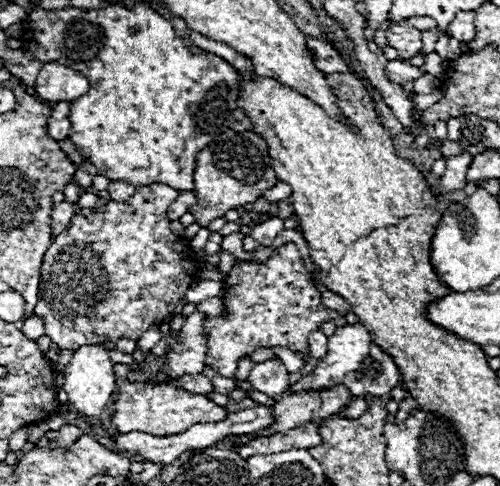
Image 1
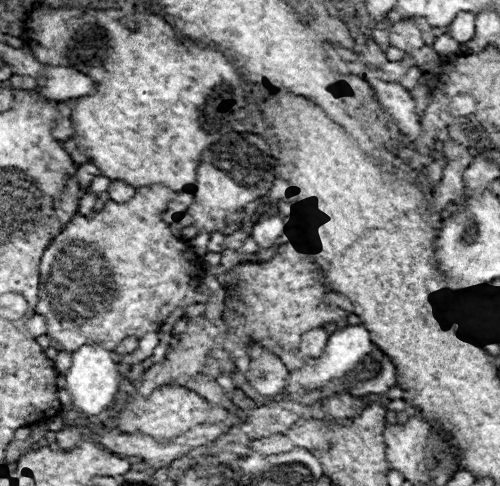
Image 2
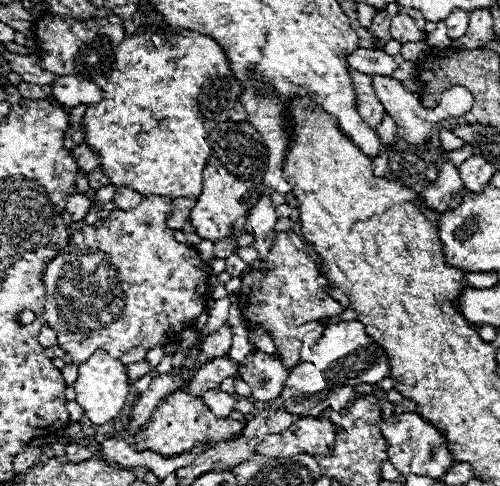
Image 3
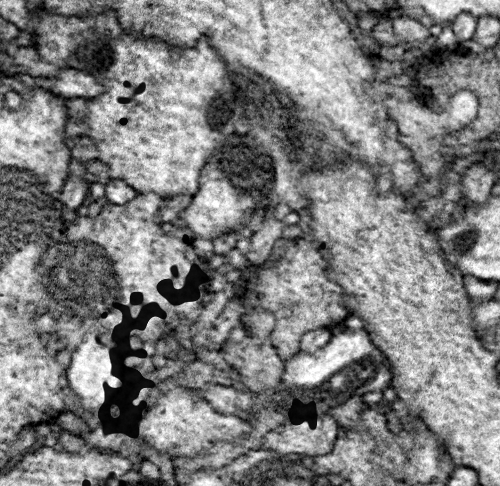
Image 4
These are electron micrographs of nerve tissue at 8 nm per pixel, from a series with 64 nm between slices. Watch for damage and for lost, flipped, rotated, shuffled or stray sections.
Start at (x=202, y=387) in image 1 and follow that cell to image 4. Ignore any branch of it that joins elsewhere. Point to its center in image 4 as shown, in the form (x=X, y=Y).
(x=224, y=399)

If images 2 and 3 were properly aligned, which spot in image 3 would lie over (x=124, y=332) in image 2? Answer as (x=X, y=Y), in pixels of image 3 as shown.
(x=131, y=341)

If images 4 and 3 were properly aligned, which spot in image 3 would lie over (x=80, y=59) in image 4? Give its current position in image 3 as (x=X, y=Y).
(x=85, y=66)

